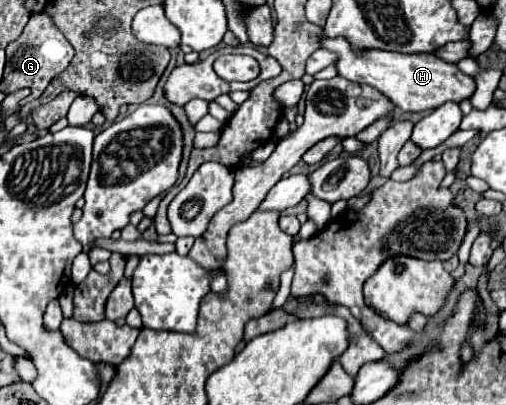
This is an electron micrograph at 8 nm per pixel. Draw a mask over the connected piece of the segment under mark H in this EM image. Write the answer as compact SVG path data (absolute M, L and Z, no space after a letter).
M323 38L321 48L333 50L339 56L337 70L343 78L377 88L405 112L435 110L445 102L461 104L463 100L469 100L475 92L475 82L471 76L463 74L455 64L441 60L435 54L393 54L385 50L367 50L363 54L355 54L349 42L345 42L343 38Z

